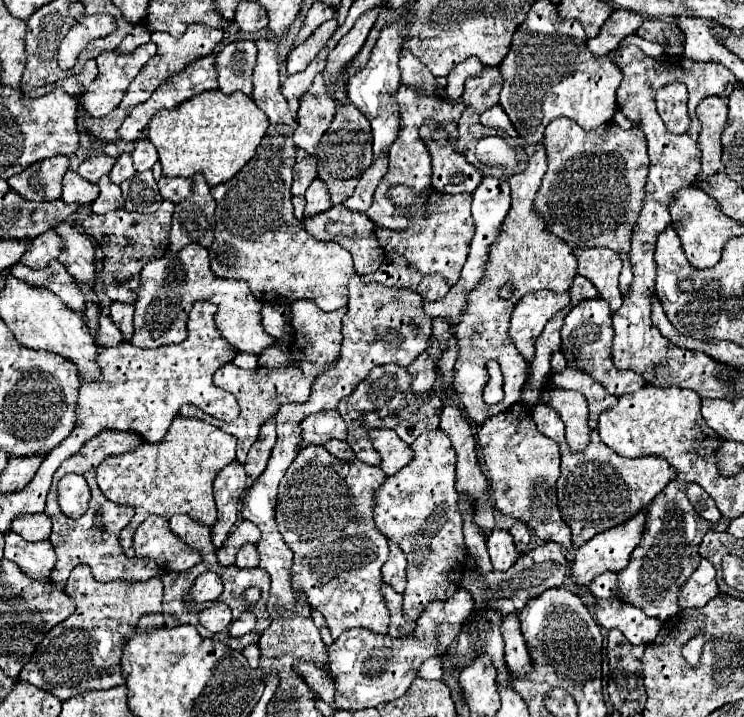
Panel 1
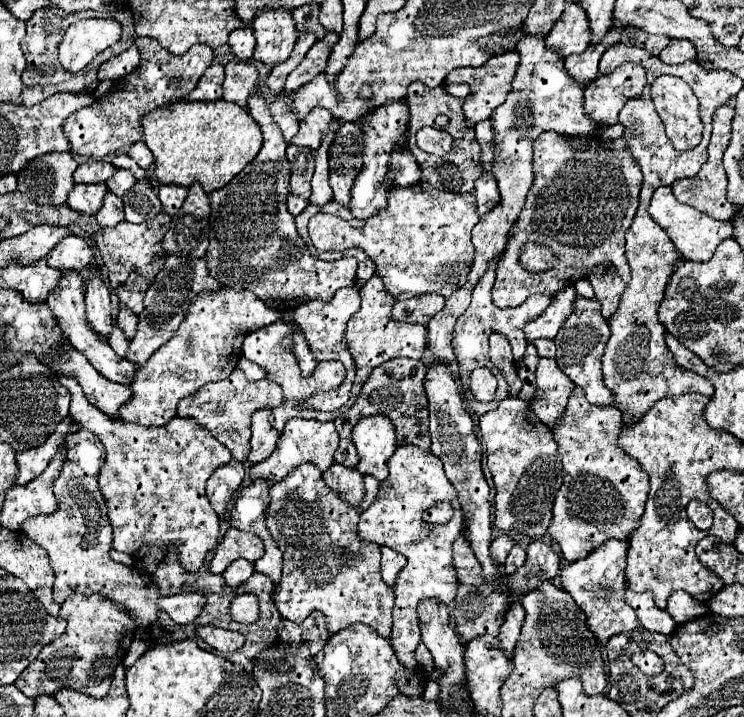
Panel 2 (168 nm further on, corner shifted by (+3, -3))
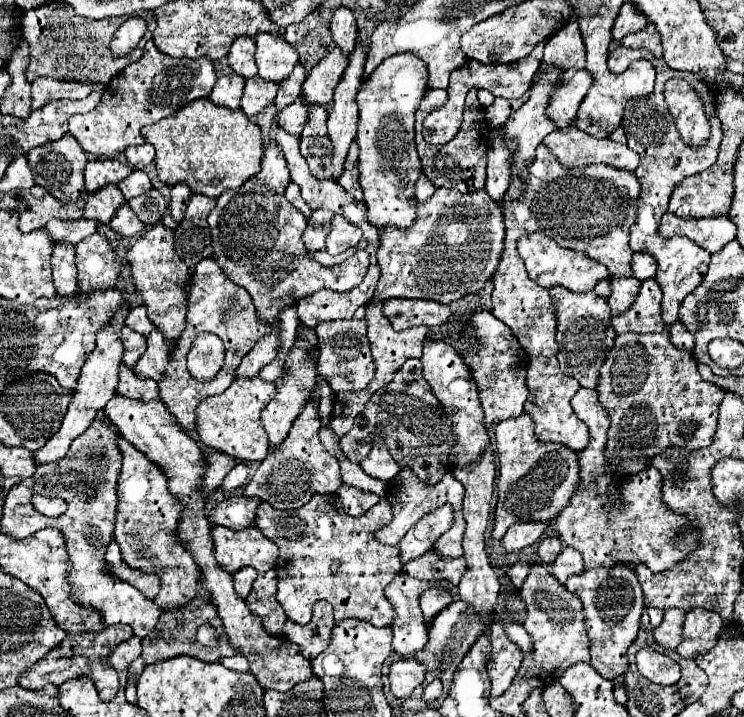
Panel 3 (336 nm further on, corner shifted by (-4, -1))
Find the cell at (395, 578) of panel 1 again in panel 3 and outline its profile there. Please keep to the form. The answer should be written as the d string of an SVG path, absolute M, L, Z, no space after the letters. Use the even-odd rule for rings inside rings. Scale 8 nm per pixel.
M442 505L432 513L426 513L398 543L400 547L400 563L406 565L408 561L422 557L430 551L432 541L436 541L442 533L446 533L454 525L454 509L452 505Z

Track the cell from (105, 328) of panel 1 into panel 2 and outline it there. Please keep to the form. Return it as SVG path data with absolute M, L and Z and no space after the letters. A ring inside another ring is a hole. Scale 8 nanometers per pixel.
M115 325L115 327L113 327L113 331L111 331L109 345L113 347L113 351L115 351L119 357L125 357L127 347L129 347L129 341L127 341L127 337L123 335L123 331L121 331L117 325Z

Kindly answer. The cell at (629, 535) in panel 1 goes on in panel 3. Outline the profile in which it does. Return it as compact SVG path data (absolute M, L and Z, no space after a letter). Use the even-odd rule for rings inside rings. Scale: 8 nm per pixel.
M628 565L586 569L578 575L568 577L566 589L576 593L584 605L586 631L590 637L590 665L606 679L614 679L628 669L626 649L632 645L640 629L640 615L644 611L644 597L636 577L636 571Z

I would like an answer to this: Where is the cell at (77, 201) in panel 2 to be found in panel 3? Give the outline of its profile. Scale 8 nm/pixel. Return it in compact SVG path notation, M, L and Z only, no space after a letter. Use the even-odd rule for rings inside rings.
M104 185L102 189L88 193L84 201L86 201L86 207L84 207L86 219L108 223L114 211L118 209L118 205L124 201L124 197L116 185Z

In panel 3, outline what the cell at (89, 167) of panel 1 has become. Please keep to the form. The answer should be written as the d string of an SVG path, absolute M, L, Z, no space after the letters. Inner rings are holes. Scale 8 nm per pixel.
M88 161L84 169L84 179L86 179L86 191L98 191L102 185L108 183L118 183L126 179L132 173L130 165L124 165L120 161Z

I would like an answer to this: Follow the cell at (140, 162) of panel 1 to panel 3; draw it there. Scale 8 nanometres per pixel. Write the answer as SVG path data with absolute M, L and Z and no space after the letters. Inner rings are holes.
M144 143L144 145L136 145L136 147L128 147L124 153L126 153L130 165L148 165L154 161L156 149L150 143Z

